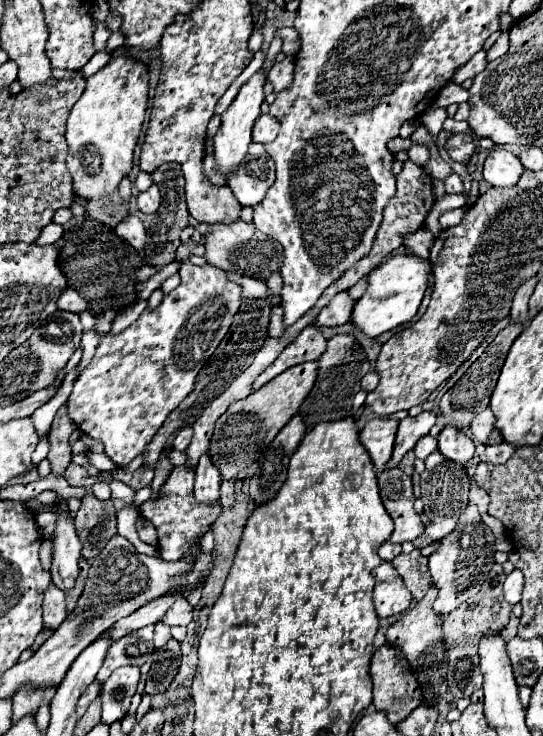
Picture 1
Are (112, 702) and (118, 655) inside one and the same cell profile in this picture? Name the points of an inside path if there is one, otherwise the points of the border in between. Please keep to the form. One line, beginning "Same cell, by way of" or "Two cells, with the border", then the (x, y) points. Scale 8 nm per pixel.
Two cells, with the border (101, 684), (105, 683), (107, 681), (107, 678), (109, 678), (109, 676), (111, 676), (111, 674), (121, 666), (133, 665), (139, 667)

